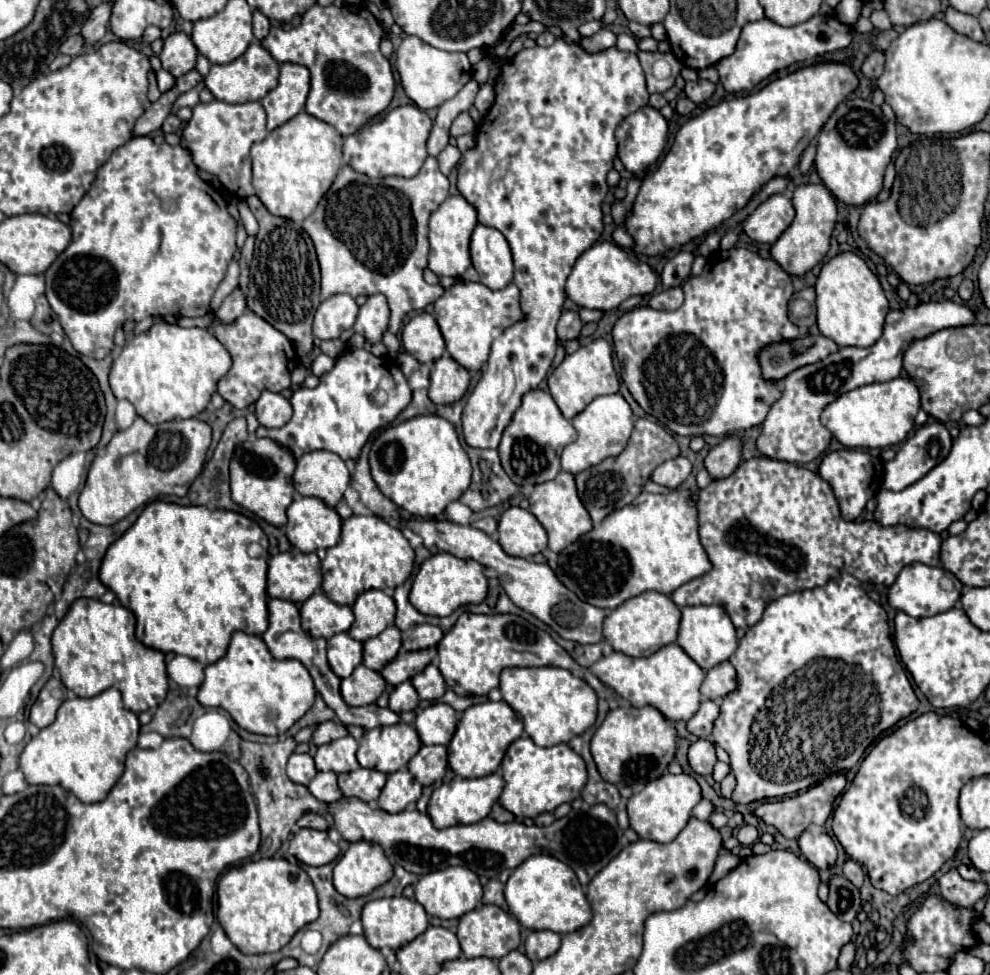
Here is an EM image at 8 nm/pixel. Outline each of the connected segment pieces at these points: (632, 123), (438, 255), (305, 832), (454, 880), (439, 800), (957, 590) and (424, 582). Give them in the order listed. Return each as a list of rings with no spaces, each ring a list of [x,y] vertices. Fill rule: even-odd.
[[[645,106],[629,114],[615,132],[617,156],[623,166],[637,174],[645,172],[661,156],[667,142],[667,122],[659,110]]]
[[[459,194],[449,196],[429,218],[429,268],[437,276],[459,276],[471,266],[469,258],[469,240],[473,228],[477,226],[477,210]]]
[[[301,828],[291,838],[289,854],[307,866],[325,866],[339,856],[339,846],[329,840],[327,832]]]
[[[453,866],[439,872],[431,872],[419,878],[415,884],[415,900],[427,910],[429,916],[437,916],[441,920],[453,920],[459,918],[479,906],[483,898],[483,888],[475,872],[469,872],[469,868]]]
[[[489,774],[483,778],[473,778],[473,780],[455,776],[451,782],[433,790],[429,806],[427,806],[427,814],[433,820],[433,824],[437,824],[437,828],[449,828],[453,824],[473,824],[473,822],[489,816],[491,806],[501,796],[503,784],[505,782],[503,782],[501,774]]]
[[[919,562],[919,564],[909,564],[901,570],[895,584],[889,588],[889,604],[895,610],[901,610],[909,616],[923,618],[923,616],[935,616],[935,614],[951,610],[959,602],[961,592],[963,592],[963,584],[959,584],[959,580],[951,572],[947,572],[939,566],[927,566],[927,564]],[[943,578],[951,578],[951,586],[953,586],[951,590],[941,588]]]
[[[439,552],[427,558],[409,592],[411,604],[427,616],[449,616],[463,604],[481,604],[487,596],[487,578],[483,574],[483,566],[475,560],[461,560],[449,552]]]

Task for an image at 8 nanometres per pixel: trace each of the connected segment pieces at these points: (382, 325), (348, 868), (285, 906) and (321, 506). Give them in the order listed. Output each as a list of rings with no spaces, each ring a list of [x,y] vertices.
[[[373,294],[359,308],[355,324],[341,334],[341,340],[347,342],[353,334],[361,334],[361,336],[365,336],[365,340],[369,344],[377,344],[383,340],[383,334],[387,332],[387,324],[389,324],[387,300],[381,294]]]
[[[355,842],[333,868],[333,886],[345,898],[373,892],[393,876],[393,866],[379,844]]]
[[[285,858],[247,862],[227,870],[217,882],[217,920],[229,940],[245,954],[281,950],[293,934],[319,918],[317,894],[307,872]]]
[[[297,496],[287,508],[287,518],[289,522],[285,526],[285,534],[301,552],[331,548],[339,542],[341,516],[321,498]]]

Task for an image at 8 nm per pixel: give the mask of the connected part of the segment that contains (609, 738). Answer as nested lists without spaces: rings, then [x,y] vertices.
[[[619,706],[607,714],[599,730],[593,734],[591,754],[605,782],[625,784],[637,792],[643,784],[667,774],[667,768],[677,754],[675,738],[675,726],[657,708]]]

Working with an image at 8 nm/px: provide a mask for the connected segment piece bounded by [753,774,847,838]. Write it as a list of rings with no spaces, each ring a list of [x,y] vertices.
[[[833,774],[829,778],[825,778],[823,782],[819,782],[817,786],[811,786],[805,792],[799,792],[797,796],[791,798],[783,798],[777,802],[763,802],[753,810],[755,818],[761,818],[765,824],[775,826],[785,838],[799,838],[809,826],[823,826],[825,820],[829,818],[831,810],[833,810],[833,802],[835,798],[845,790],[845,776],[843,774]]]

